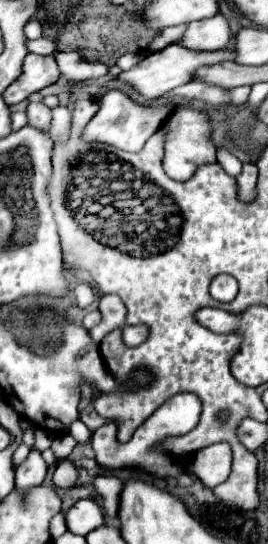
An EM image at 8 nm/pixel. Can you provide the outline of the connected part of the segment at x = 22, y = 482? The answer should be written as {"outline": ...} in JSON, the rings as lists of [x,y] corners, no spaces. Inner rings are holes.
{"outline":[[[32,450],[26,458],[26,462],[22,466],[18,466],[16,470],[16,488],[18,492],[24,496],[28,492],[28,488],[40,486],[46,478],[46,462],[40,456],[38,450]]]}

